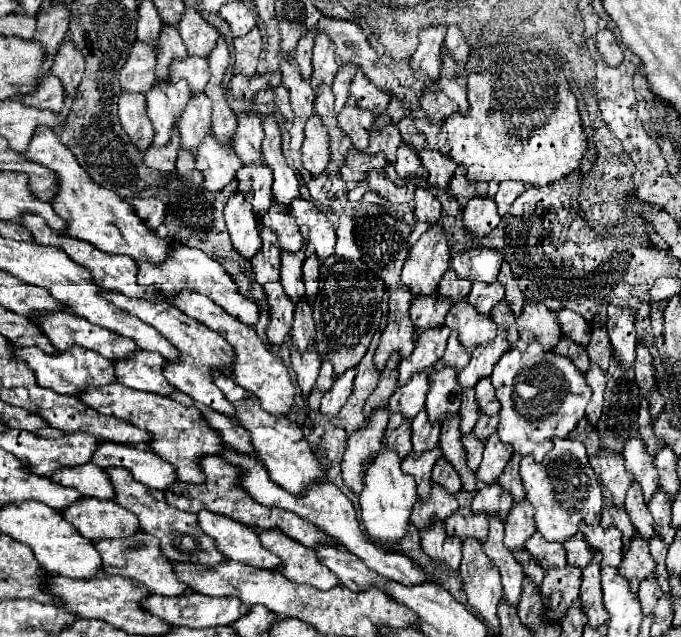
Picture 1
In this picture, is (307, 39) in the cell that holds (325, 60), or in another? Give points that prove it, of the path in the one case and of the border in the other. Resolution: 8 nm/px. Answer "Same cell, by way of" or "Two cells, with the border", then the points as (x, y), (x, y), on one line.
Two cells, with the border (310, 80), (313, 74), (313, 66), (311, 59), (316, 34)

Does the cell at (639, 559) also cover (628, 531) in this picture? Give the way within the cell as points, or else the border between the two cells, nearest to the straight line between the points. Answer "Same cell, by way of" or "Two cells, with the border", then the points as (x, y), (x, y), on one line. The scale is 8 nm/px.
Two cells, with the border (623, 557), (626, 555), (626, 552), (629, 552), (631, 541), (633, 540), (633, 537), (635, 536), (636, 532)

